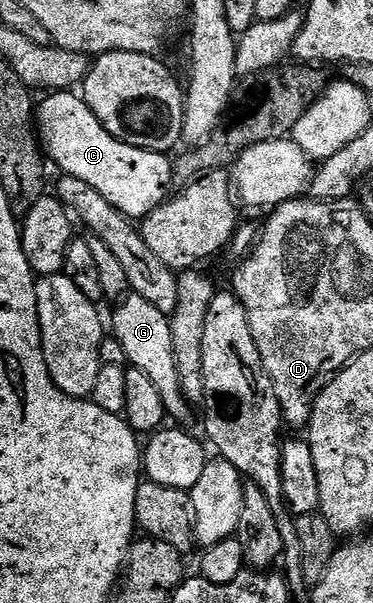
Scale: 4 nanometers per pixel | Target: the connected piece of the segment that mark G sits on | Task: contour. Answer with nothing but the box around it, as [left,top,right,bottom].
[112,292,192,423]

